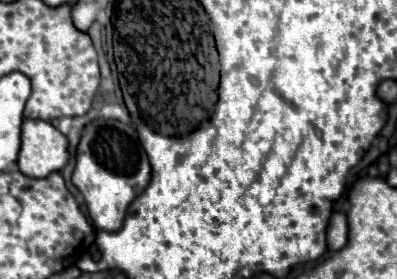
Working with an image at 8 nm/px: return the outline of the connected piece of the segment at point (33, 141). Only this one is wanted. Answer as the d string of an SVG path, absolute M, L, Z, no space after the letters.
M24 119L18 169L26 177L46 177L52 171L60 171L68 159L66 135L48 121Z

